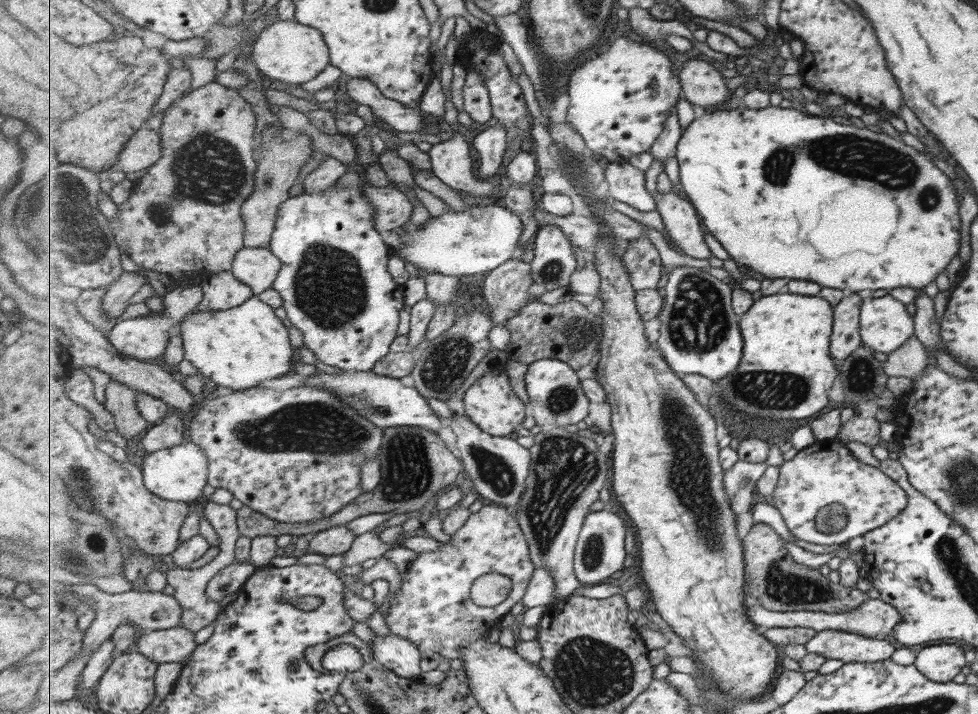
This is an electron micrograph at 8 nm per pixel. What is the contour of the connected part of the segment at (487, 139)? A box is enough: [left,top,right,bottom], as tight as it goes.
[472,125,508,177]

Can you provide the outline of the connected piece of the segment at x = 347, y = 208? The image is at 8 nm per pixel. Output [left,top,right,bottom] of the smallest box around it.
[270,184,405,371]

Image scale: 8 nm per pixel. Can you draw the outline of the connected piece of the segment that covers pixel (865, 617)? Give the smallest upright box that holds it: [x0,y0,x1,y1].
[746,593,901,638]

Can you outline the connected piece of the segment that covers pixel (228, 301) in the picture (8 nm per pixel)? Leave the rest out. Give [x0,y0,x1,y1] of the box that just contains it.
[195,270,254,311]

